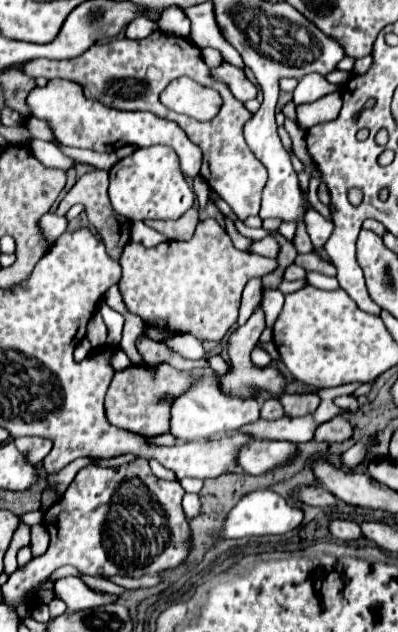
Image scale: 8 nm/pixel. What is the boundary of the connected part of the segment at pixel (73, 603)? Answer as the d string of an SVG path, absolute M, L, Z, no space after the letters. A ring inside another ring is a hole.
M74 576L56 580L54 590L56 590L56 596L66 602L68 612L80 612L80 610L90 610L104 604L120 602L120 596L108 594L108 592L96 592L88 588L80 578L74 578Z

